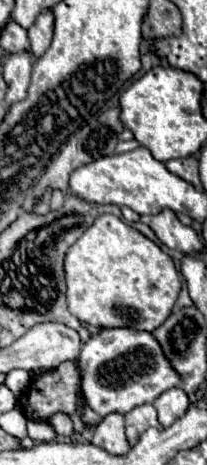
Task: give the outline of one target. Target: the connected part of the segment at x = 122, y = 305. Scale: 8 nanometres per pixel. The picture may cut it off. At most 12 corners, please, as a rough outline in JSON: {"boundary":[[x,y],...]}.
{"boundary":[[113,214],[71,246],[69,312],[153,332],[181,292],[171,256]]}

